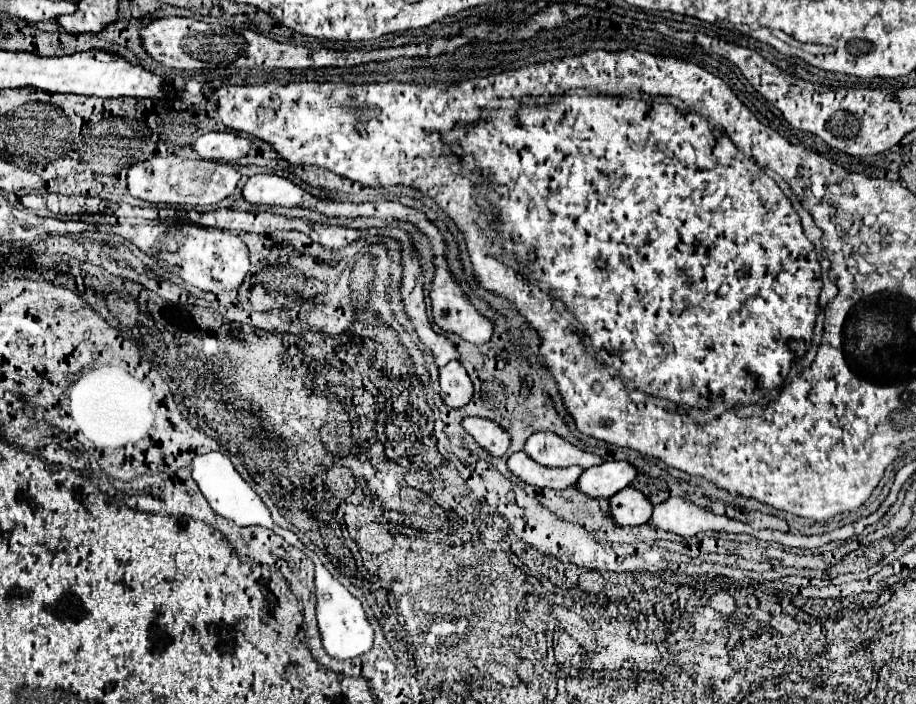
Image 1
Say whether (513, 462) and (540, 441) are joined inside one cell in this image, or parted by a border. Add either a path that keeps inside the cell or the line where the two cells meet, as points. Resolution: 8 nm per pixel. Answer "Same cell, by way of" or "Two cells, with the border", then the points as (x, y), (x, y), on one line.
Two cells, with the border (524, 451), (535, 462), (539, 462), (539, 464), (549, 468), (579, 465), (586, 469)

